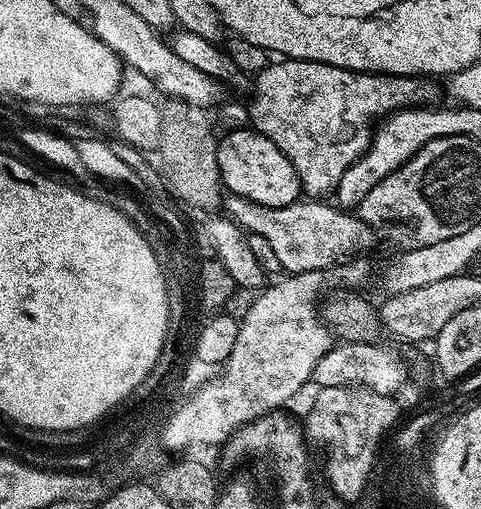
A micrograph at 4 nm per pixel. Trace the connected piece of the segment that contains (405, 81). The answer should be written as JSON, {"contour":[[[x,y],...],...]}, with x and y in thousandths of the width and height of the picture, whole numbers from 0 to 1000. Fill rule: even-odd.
{"contour":[[[584,114],[582,124],[559,122],[555,132],[528,155],[522,181],[520,242],[541,257],[611,324],[620,340],[624,373],[640,387],[674,387],[696,377],[711,340],[736,324],[757,305],[757,295],[773,279],[778,238],[788,238],[817,218],[838,218],[842,210],[890,206],[900,200],[898,171],[888,153],[861,147],[796,147],[763,139],[728,139],[719,132],[696,132],[684,124],[636,120],[634,116]]]}

